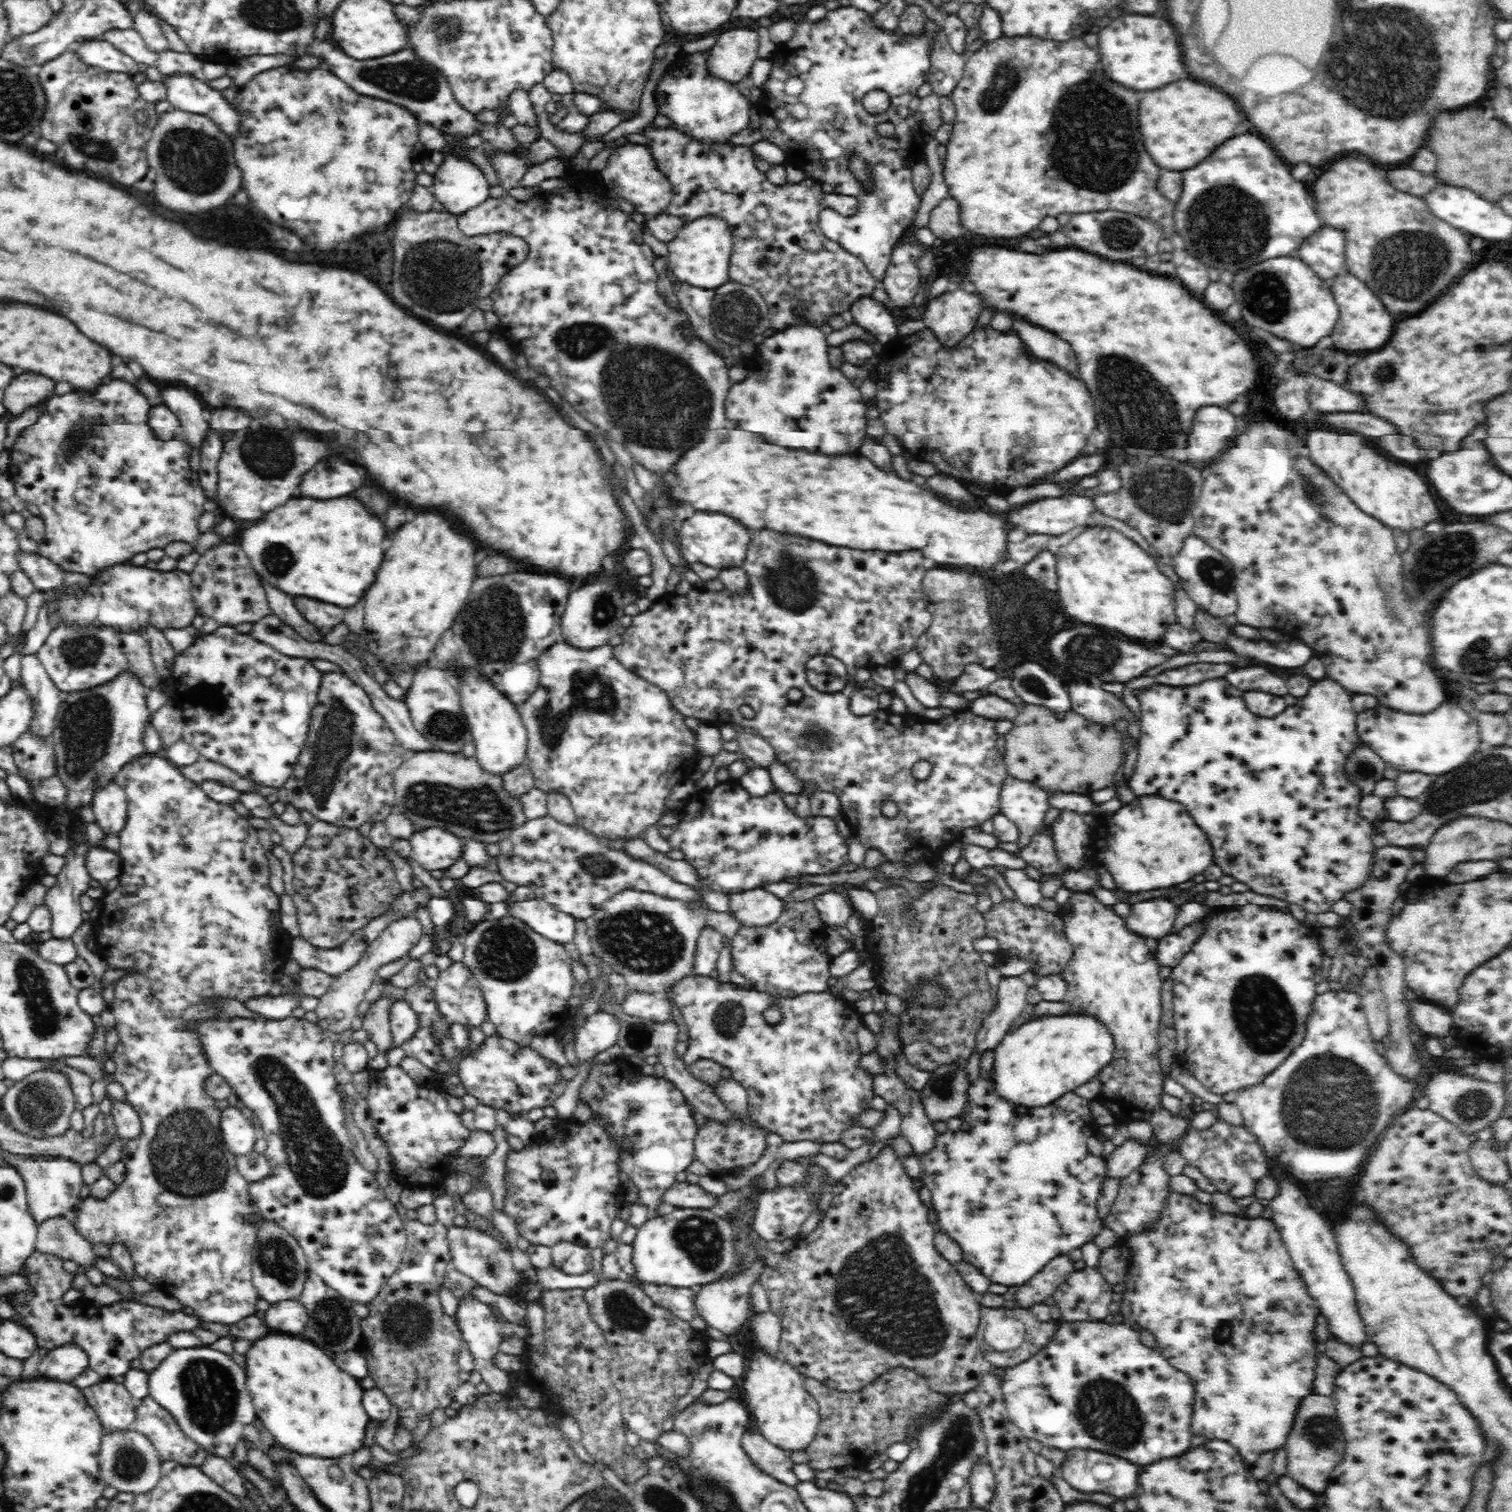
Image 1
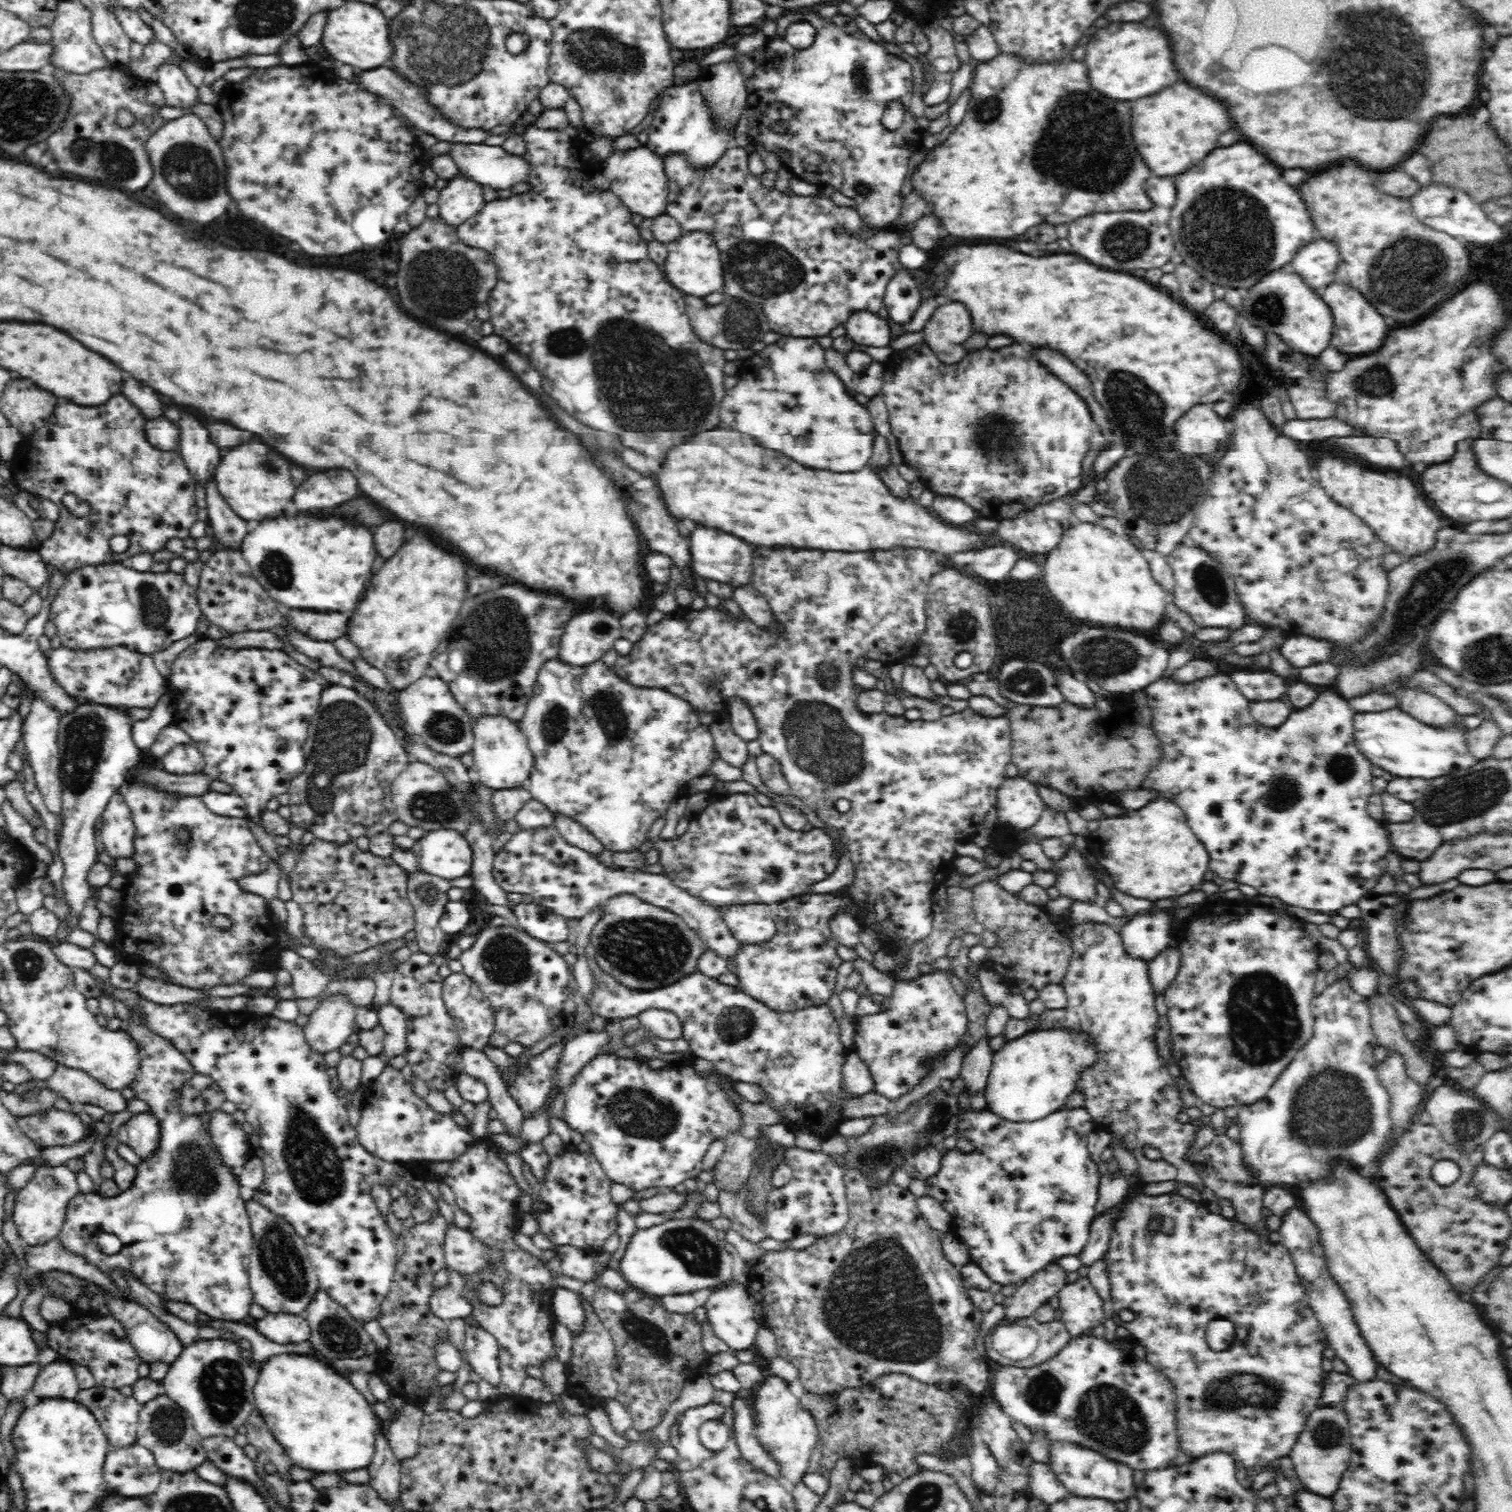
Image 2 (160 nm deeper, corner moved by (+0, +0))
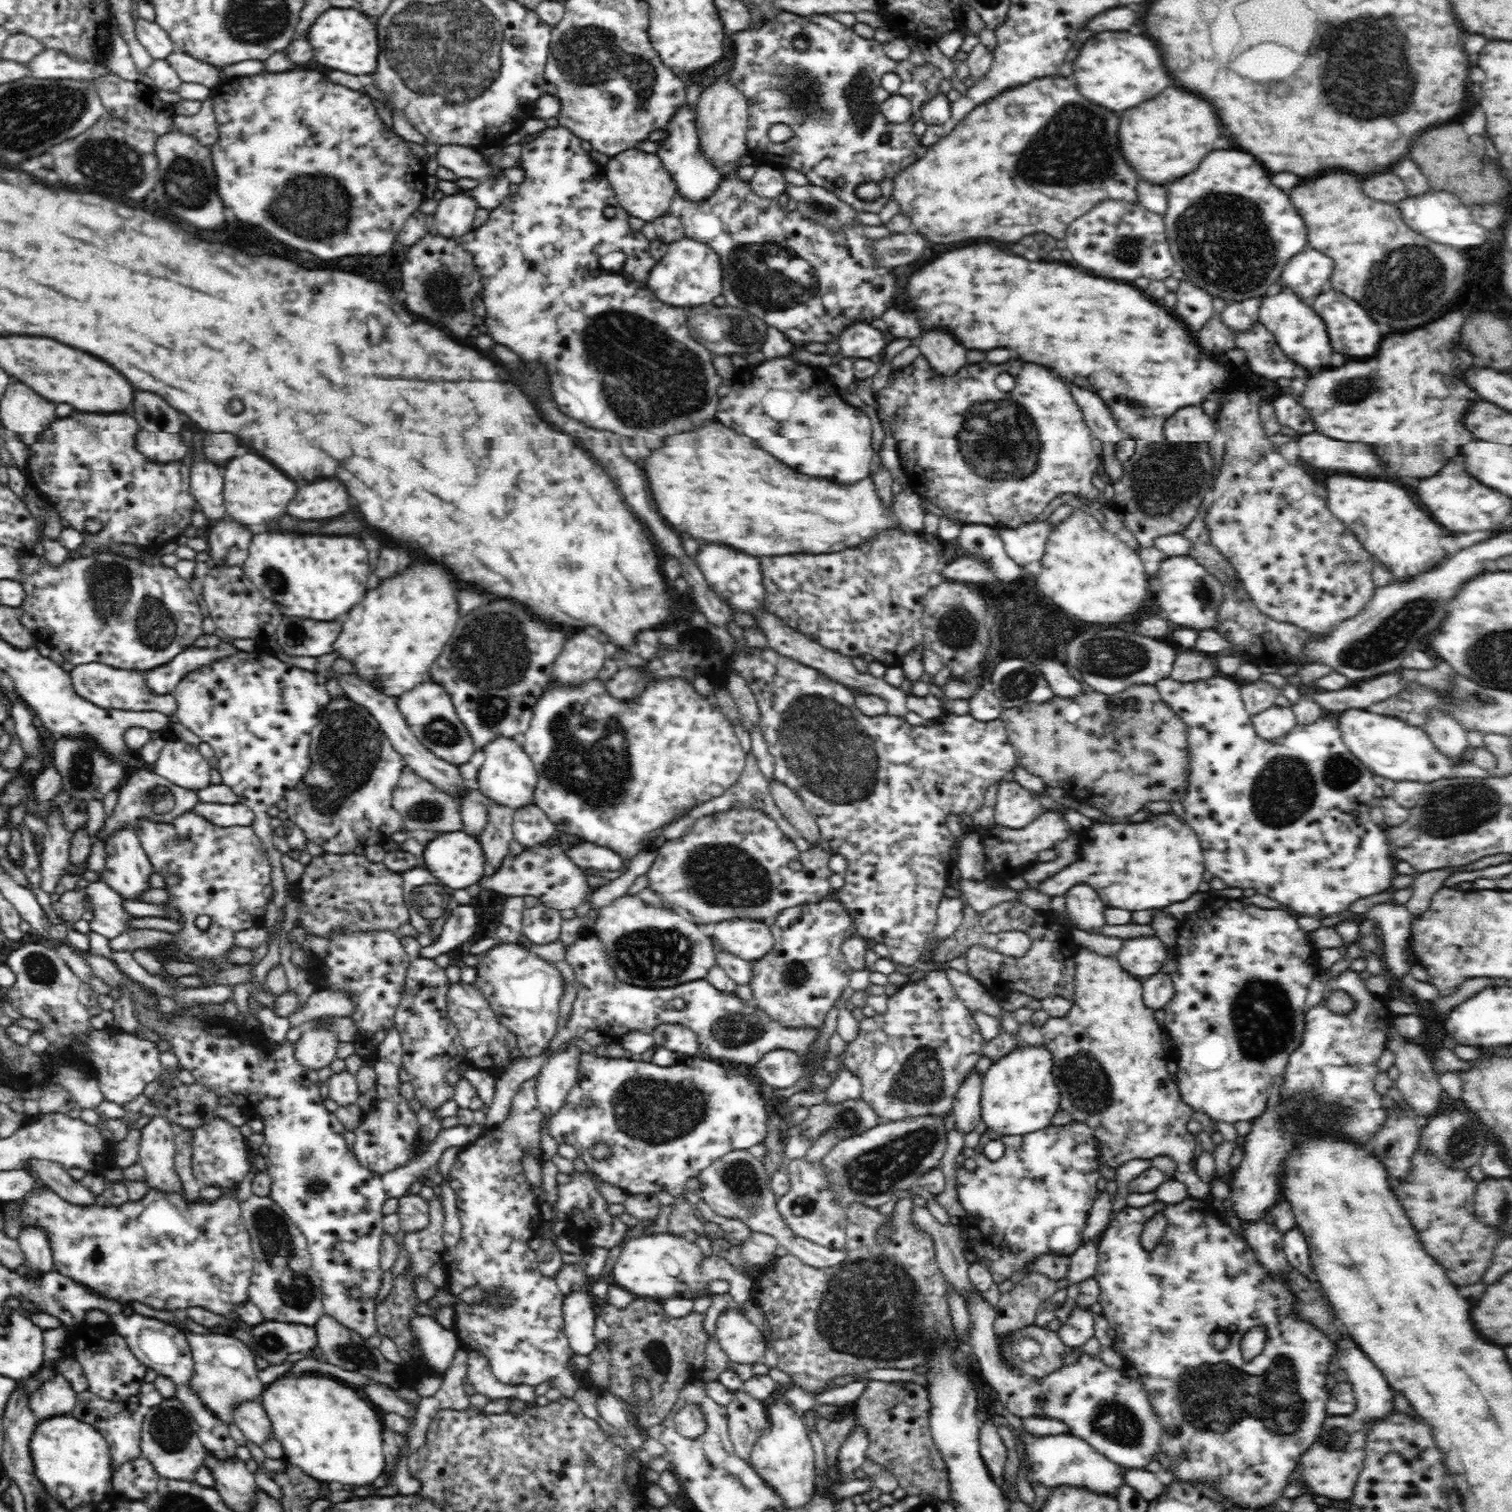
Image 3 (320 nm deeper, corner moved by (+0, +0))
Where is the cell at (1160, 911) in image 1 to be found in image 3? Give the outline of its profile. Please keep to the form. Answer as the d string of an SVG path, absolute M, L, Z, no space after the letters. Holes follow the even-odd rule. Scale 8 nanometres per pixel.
M1156 934L1123 939L1117 952L1124 969L1143 980L1161 970L1167 957L1168 947Z

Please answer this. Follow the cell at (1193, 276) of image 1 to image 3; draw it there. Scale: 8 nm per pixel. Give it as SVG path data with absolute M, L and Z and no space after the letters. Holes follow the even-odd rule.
M1214 150L1192 174L1174 180L1168 190L1168 210L1162 215L1165 224L1168 222L1170 250L1186 276L1190 276L1198 284L1196 286L1192 280L1182 278L1178 281L1176 290L1176 312L1184 318L1184 322L1188 322L1188 326L1192 326L1192 330L1200 330L1206 320L1215 313L1210 294L1234 300L1266 294L1268 286L1272 286L1272 282L1282 276L1282 268L1287 266L1286 262L1294 254L1303 251L1308 244L1308 228L1300 212L1292 204L1290 196L1282 188L1272 184L1270 174L1248 152Z

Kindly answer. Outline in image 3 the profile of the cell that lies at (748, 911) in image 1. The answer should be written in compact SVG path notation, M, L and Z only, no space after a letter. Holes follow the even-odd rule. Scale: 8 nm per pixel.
M738 917L708 923L705 933L724 949L748 962L762 958L772 950L775 940L771 927L762 919Z

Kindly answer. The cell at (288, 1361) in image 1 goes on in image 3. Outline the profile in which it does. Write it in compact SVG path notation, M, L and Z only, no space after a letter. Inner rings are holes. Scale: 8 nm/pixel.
M288 1370L263 1388L260 1401L271 1422L275 1440L282 1444L286 1463L301 1468L308 1476L320 1482L336 1481L345 1486L366 1486L381 1476L385 1459L381 1447L383 1421L376 1414L376 1407L366 1404L362 1396L358 1396L350 1386L326 1374L296 1374Z

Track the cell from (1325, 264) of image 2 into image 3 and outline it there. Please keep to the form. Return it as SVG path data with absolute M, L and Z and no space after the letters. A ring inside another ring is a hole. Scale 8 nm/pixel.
M1316 248L1300 251L1284 267L1281 286L1293 288L1302 299L1310 302L1314 296L1332 288L1330 276L1335 267L1334 259Z

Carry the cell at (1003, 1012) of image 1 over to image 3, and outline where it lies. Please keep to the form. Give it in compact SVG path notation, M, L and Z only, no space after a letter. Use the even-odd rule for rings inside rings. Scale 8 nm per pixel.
M976 1066L964 1077L960 1083L952 1108L954 1128L963 1135L974 1130L981 1119L980 1098L984 1077Z

